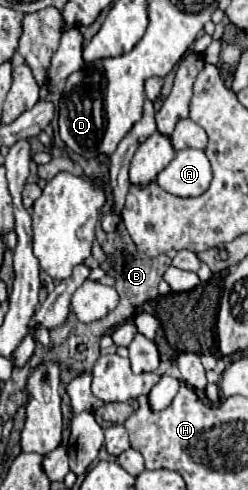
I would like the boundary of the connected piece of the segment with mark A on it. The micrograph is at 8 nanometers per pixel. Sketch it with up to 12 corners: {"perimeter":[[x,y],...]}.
{"perimeter":[[180,150],[156,182],[174,196],[200,196],[212,170],[202,150]]}

